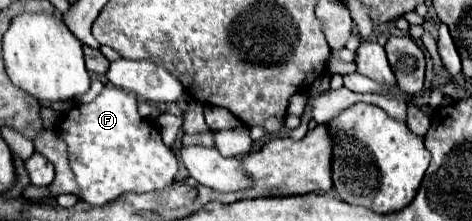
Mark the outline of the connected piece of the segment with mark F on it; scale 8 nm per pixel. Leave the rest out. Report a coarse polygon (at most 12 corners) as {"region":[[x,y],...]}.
{"region":[[107,85],[59,123],[79,199],[167,187],[177,159]]}

